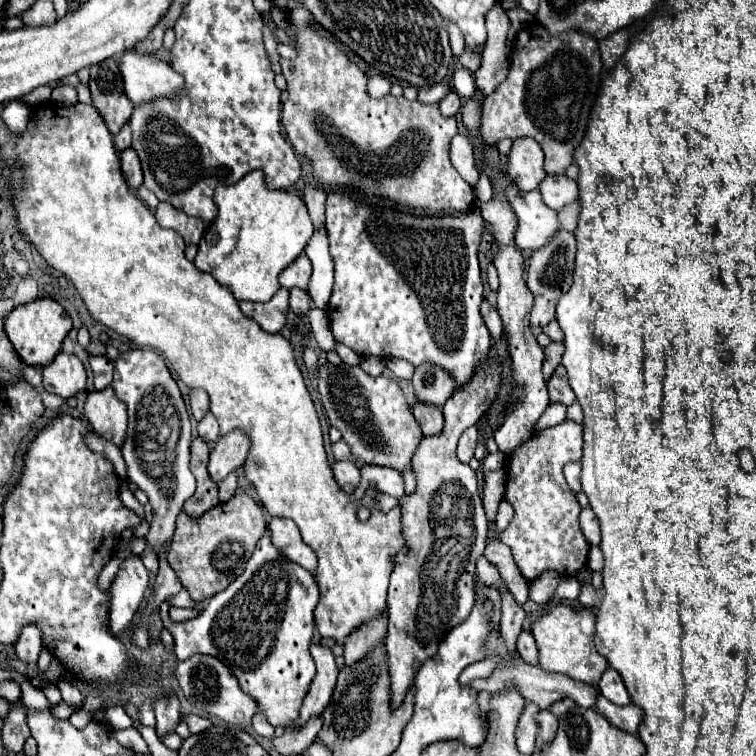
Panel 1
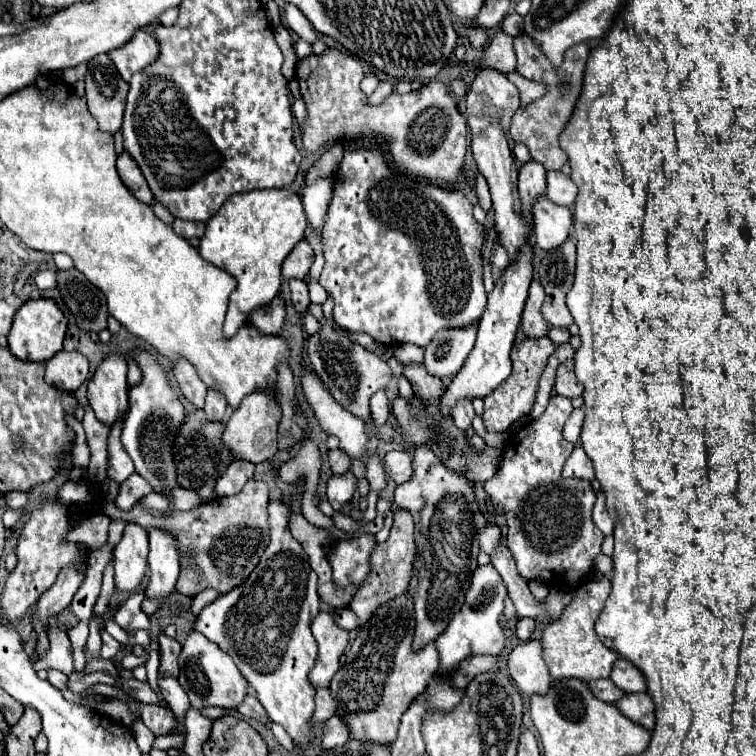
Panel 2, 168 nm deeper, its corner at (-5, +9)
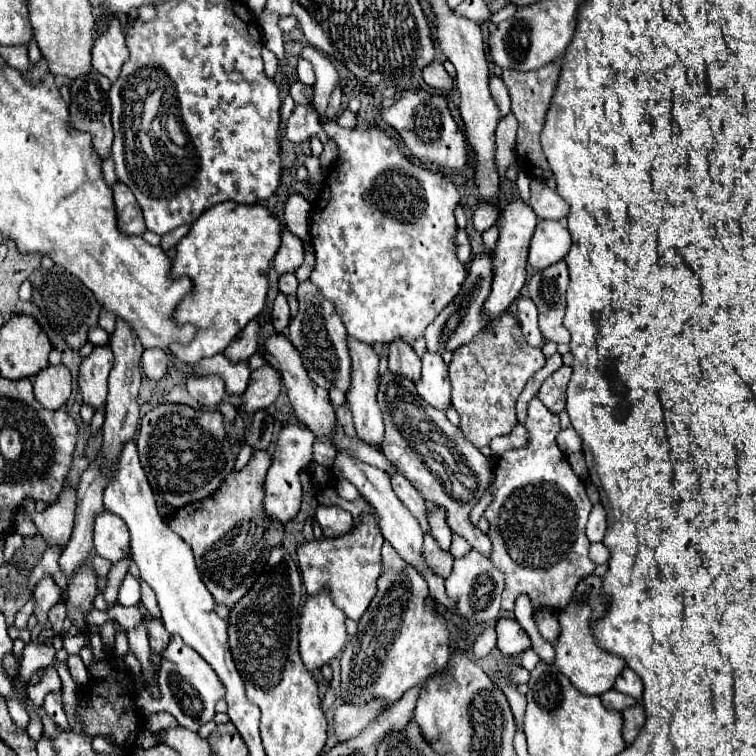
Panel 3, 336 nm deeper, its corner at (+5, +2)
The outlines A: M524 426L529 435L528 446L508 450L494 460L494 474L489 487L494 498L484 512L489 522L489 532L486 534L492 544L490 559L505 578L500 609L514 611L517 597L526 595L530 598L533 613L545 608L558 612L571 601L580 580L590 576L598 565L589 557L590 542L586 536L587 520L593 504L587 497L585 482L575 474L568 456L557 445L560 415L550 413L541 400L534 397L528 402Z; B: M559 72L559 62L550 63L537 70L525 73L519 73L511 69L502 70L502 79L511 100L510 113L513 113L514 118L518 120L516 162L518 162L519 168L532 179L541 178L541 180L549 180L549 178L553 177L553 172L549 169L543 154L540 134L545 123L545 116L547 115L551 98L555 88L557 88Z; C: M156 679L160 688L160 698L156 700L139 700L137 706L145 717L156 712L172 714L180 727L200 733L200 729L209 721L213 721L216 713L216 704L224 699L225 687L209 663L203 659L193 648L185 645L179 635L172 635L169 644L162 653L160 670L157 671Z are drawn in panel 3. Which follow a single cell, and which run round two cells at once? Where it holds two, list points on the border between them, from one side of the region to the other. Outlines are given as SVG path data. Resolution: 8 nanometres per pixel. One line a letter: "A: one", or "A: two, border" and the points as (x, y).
A: one
B: one
C: one

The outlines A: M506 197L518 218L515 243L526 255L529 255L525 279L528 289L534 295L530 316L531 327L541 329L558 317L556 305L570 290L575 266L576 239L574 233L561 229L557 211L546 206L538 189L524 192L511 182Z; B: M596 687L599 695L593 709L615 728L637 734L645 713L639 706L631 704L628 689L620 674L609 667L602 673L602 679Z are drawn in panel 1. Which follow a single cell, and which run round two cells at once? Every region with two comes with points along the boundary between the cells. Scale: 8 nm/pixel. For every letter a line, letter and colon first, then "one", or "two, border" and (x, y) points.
A: two, border (560, 228), (542, 247), (528, 254)
B: two, border (599, 695), (603, 695), (618, 705), (630, 704)

